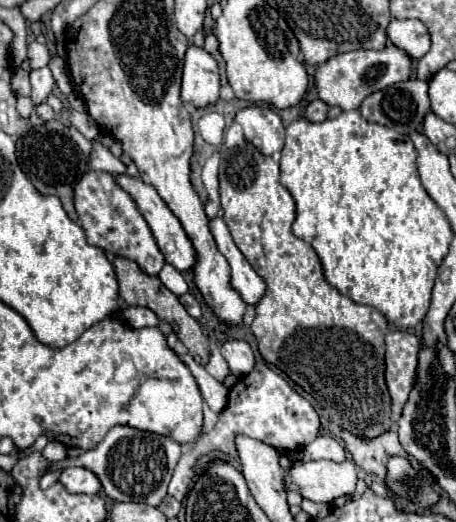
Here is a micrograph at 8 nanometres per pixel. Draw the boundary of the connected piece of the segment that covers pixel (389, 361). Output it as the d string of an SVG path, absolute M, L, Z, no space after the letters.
M389 331L385 335L385 383L391 397L393 417L401 417L409 391L417 379L421 339L409 331Z

